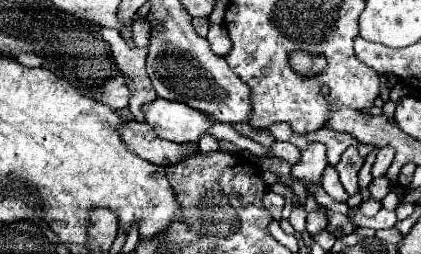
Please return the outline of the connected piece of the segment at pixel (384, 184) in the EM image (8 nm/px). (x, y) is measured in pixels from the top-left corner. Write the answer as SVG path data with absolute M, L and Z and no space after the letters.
M378 177L370 183L370 193L372 193L374 199L382 201L394 189L394 185L396 185L396 181L390 181L388 177Z

